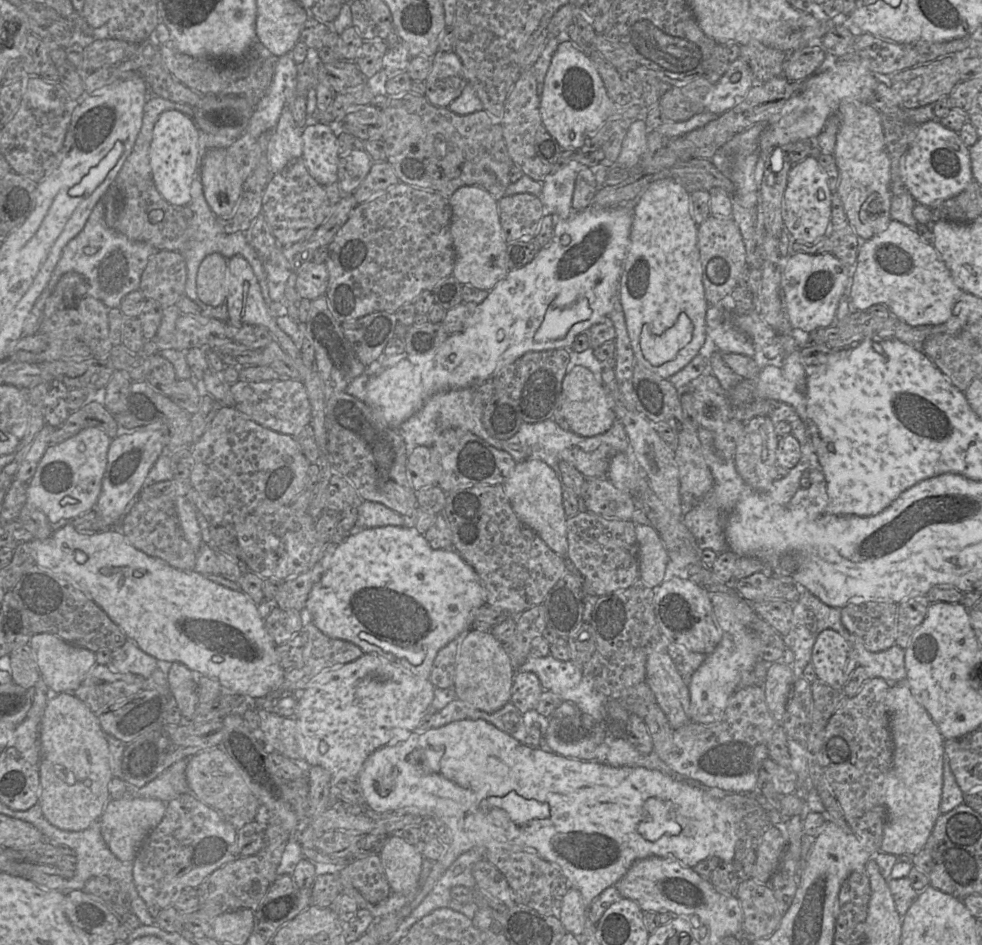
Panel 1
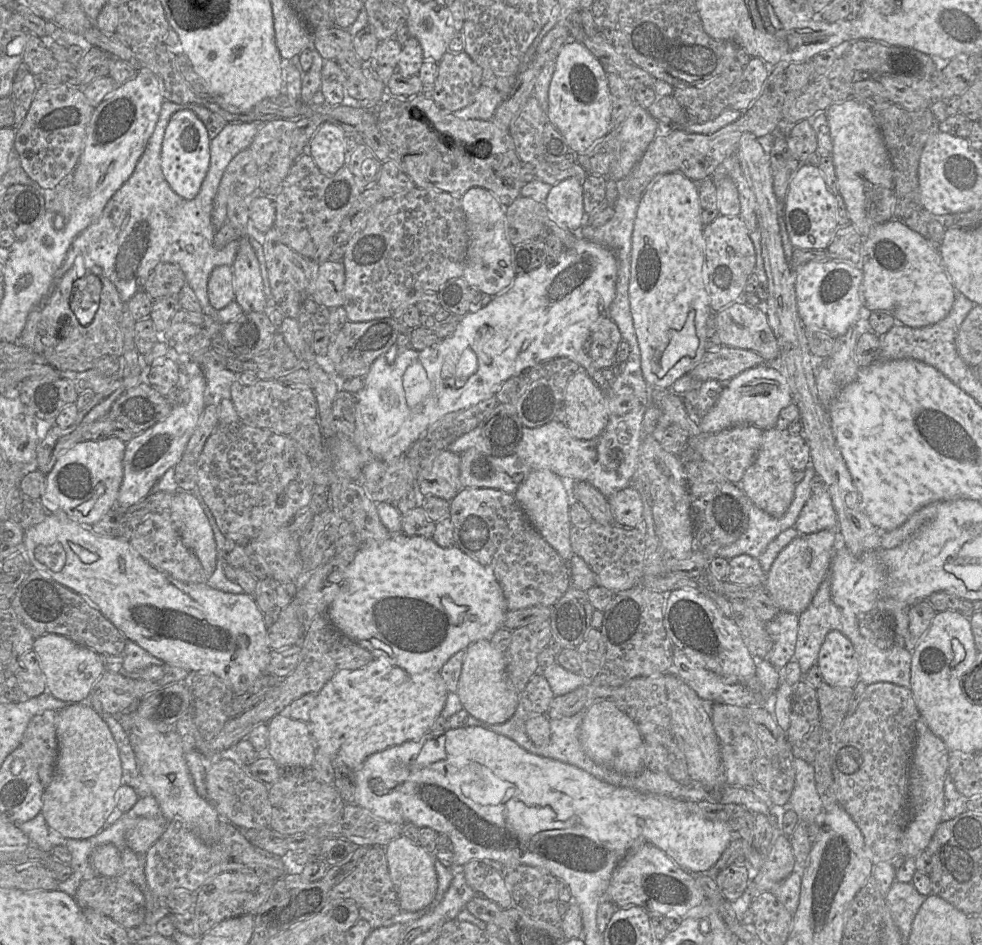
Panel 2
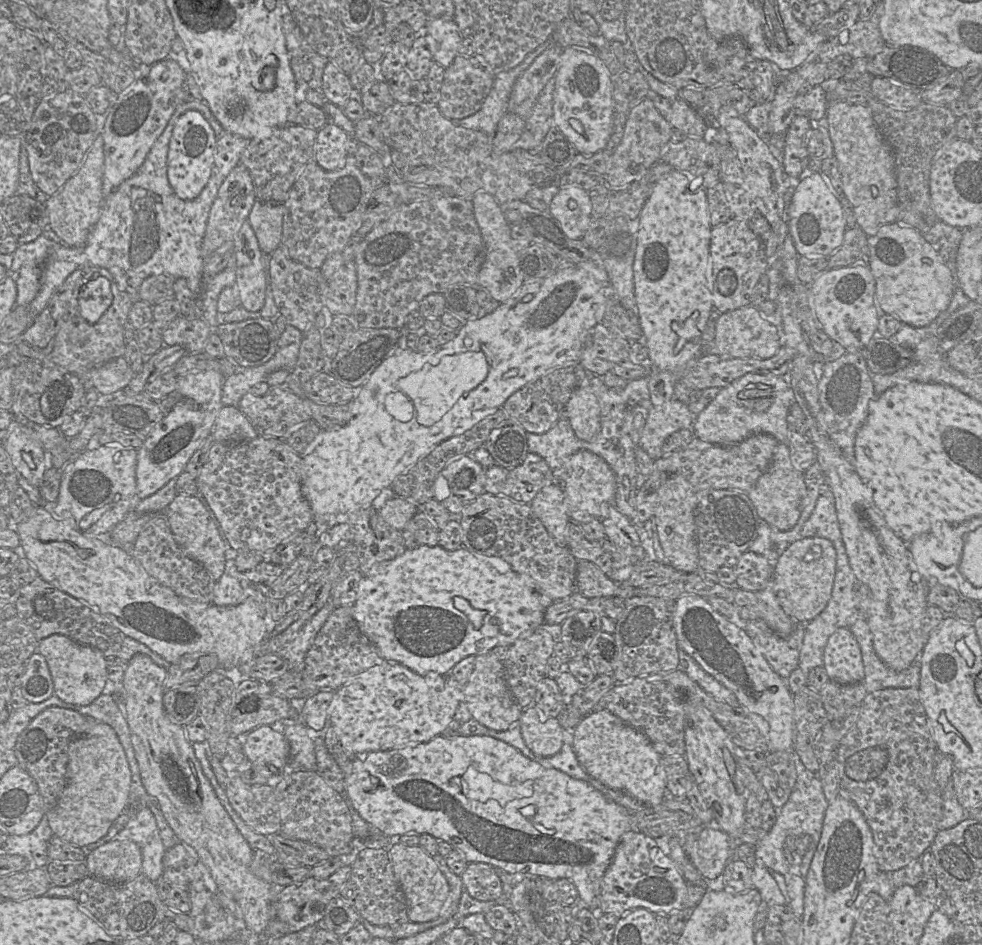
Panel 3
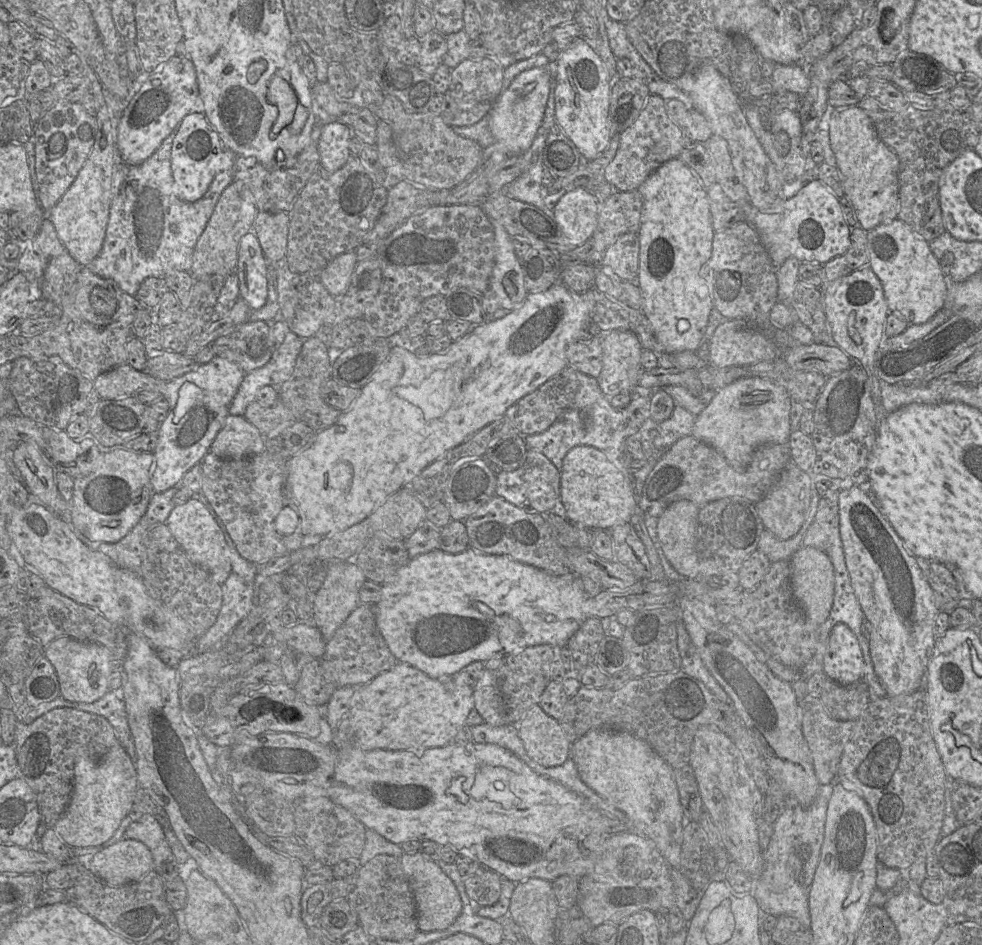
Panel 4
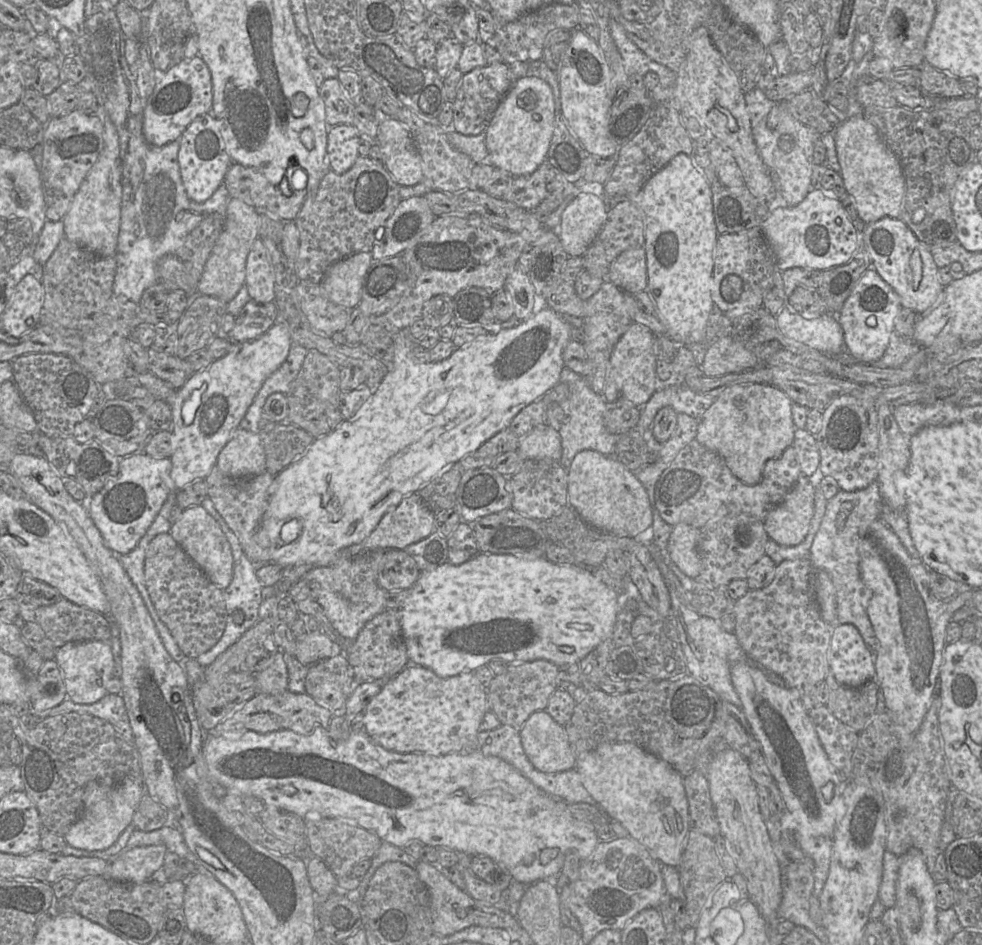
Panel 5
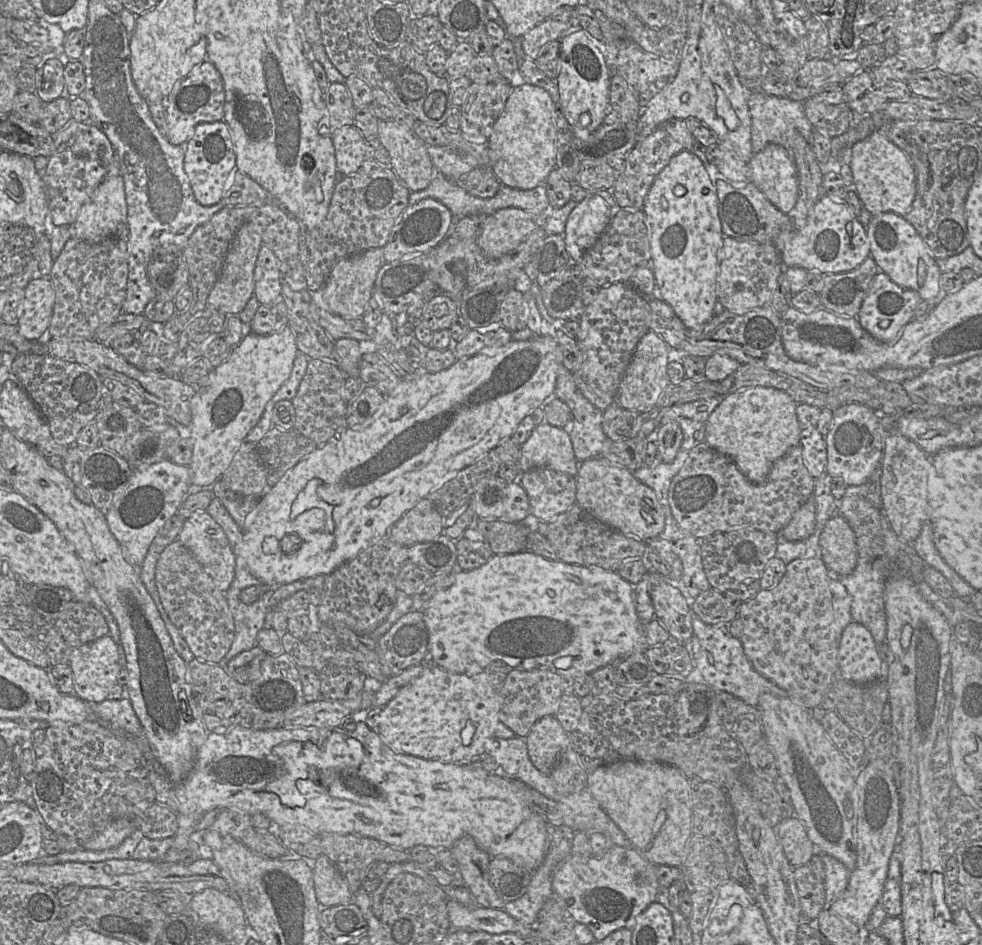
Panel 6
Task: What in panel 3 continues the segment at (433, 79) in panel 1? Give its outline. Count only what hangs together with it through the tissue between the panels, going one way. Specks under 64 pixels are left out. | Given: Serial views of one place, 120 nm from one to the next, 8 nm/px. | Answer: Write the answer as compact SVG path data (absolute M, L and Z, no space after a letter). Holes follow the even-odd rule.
M458 55L452 64L445 69L444 80L440 89L440 100L437 104L443 116L450 120L467 118L478 112L495 80L490 67L477 56Z

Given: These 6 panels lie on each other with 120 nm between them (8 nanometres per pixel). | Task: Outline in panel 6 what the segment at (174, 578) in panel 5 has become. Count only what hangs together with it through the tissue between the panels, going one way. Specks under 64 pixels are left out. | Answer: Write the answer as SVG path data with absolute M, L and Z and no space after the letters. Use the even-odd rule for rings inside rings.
M178 540L161 552L156 564L155 583L165 611L195 658L221 664L235 637L234 618L225 593Z

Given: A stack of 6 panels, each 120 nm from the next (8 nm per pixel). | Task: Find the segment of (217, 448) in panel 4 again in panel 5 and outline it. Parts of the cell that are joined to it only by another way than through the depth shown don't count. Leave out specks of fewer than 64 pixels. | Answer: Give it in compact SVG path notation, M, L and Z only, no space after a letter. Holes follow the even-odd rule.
M238 427L220 451L216 466L231 477L252 477L266 472L266 456L259 433Z

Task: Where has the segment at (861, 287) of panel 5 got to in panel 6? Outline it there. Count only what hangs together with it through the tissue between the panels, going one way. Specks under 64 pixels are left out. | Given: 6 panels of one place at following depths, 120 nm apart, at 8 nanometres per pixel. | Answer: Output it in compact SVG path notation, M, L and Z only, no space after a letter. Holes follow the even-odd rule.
M879 271L870 284L856 318L861 327L876 340L891 342L913 320L914 310L921 300L916 291L897 285L884 272Z

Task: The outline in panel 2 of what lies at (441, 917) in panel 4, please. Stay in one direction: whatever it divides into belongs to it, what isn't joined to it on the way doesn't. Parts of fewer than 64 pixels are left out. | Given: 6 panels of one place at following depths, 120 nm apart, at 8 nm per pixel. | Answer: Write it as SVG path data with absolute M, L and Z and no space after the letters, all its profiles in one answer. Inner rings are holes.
M401 835L390 841L384 848L389 874L395 886L401 910L415 912L428 907L433 902L438 888L432 855L420 844L414 844Z

